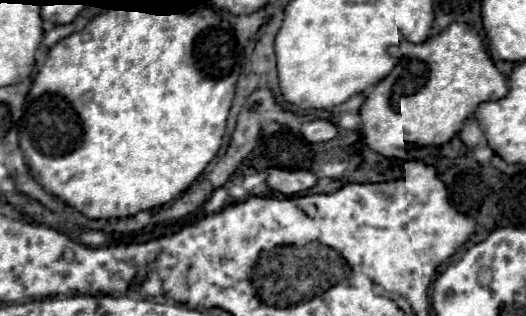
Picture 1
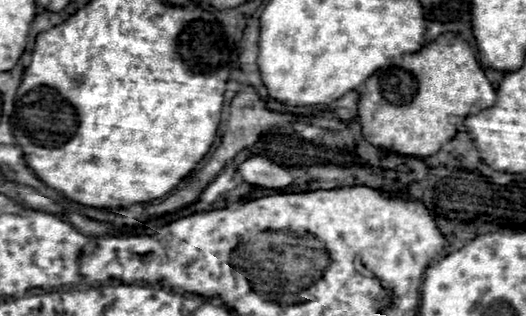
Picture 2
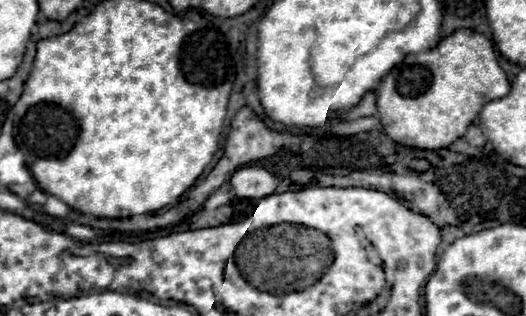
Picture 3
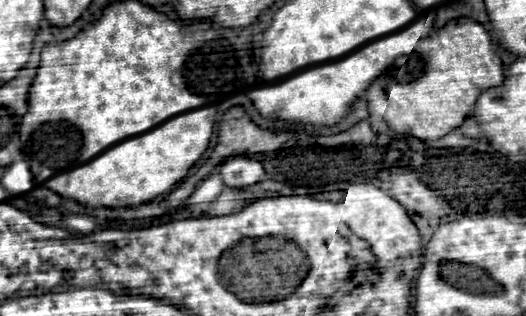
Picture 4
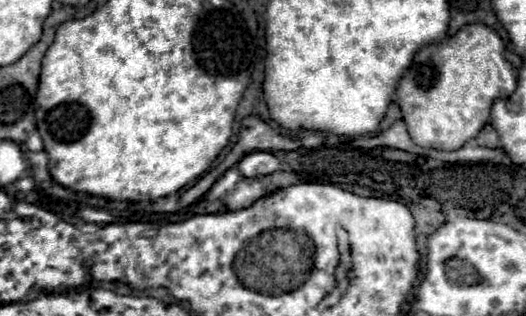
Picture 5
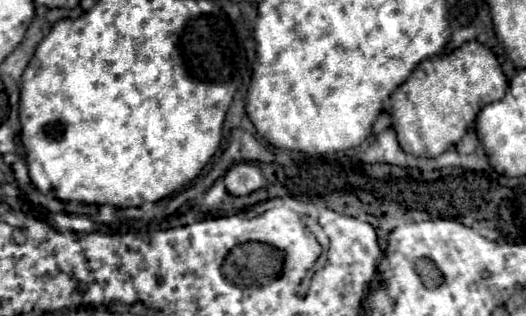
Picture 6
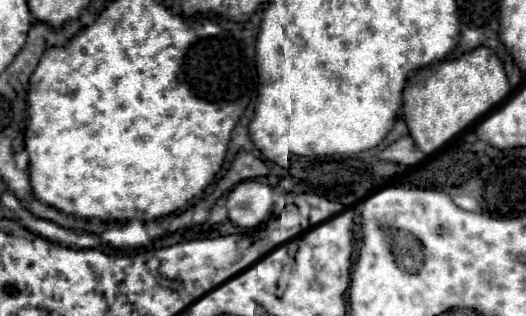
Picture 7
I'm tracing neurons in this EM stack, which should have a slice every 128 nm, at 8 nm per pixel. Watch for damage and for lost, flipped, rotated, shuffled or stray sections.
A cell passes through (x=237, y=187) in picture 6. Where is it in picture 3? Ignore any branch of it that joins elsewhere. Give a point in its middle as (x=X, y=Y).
(x=250, y=183)

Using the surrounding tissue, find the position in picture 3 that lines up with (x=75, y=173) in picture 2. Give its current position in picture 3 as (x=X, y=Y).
(x=78, y=184)

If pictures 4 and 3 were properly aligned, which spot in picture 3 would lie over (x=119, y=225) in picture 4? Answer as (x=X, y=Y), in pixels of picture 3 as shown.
(x=123, y=235)

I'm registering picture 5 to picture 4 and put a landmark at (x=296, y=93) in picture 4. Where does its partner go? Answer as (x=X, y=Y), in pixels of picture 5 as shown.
(x=322, y=94)

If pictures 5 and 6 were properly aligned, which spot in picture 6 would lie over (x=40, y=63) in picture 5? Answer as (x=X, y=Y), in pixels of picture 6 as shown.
(x=25, y=69)

